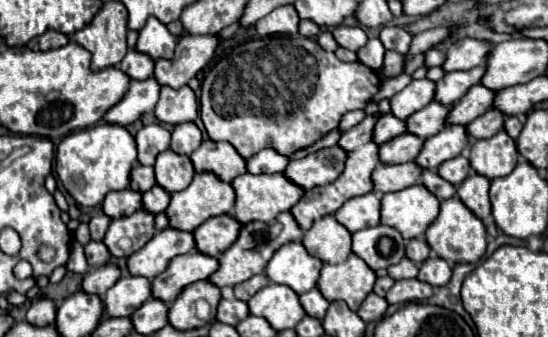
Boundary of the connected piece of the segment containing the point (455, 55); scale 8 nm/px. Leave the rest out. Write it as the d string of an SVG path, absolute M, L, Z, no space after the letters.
M457 39L447 49L447 61L443 63L445 71L465 71L477 65L483 65L493 49L493 43L485 39Z

